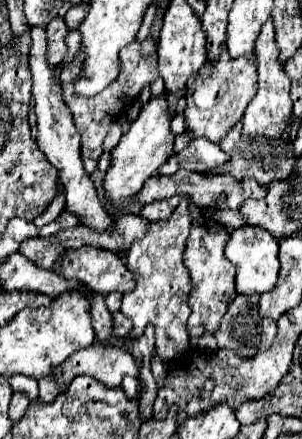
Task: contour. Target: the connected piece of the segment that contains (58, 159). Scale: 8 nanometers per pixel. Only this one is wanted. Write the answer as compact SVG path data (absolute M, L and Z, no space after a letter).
M32 27L30 29L32 35L32 45L30 45L30 71L32 71L32 99L34 99L34 111L38 117L38 145L42 149L42 153L48 157L48 161L60 171L60 179L62 185L66 189L66 209L78 217L82 217L82 223L92 227L94 231L106 231L108 227L112 227L114 219L104 211L94 183L90 181L90 177L86 175L82 161L80 161L80 133L74 127L72 121L72 113L62 97L62 87L60 87L60 79L56 77L56 65L48 63L48 41L46 41L46 27Z

